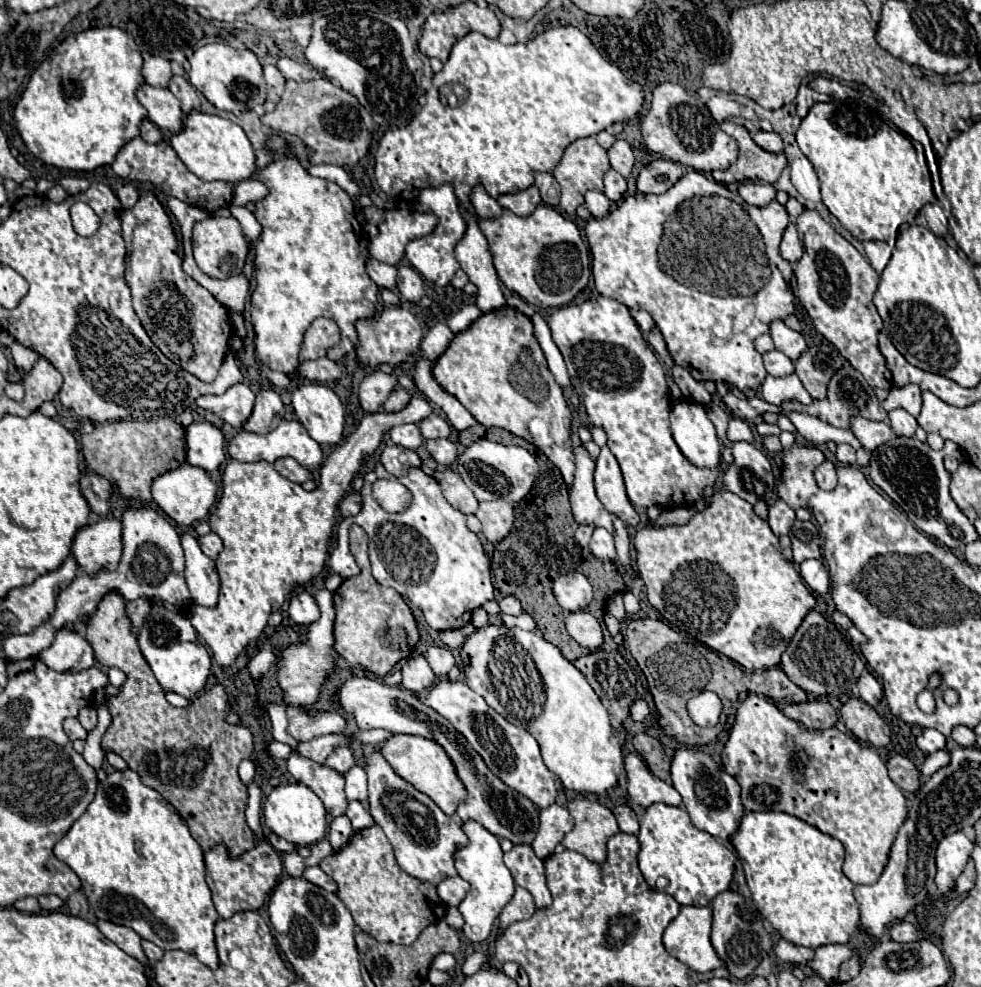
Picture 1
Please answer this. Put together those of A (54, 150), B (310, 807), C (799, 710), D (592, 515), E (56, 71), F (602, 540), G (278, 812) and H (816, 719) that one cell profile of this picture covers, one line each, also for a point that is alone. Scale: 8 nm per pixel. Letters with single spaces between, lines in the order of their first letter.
A E
B G
C H
D
F

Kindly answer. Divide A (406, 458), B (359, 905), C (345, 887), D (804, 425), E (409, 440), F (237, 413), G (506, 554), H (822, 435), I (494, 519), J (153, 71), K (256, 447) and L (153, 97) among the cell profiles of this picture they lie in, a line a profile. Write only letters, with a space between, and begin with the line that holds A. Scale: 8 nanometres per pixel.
A
B C
D H
E
F
G
I
J
K
L

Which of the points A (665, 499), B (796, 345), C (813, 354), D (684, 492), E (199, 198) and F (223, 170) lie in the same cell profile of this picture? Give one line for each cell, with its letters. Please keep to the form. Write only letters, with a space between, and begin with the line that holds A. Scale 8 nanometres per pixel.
A D
B
C
E
F

